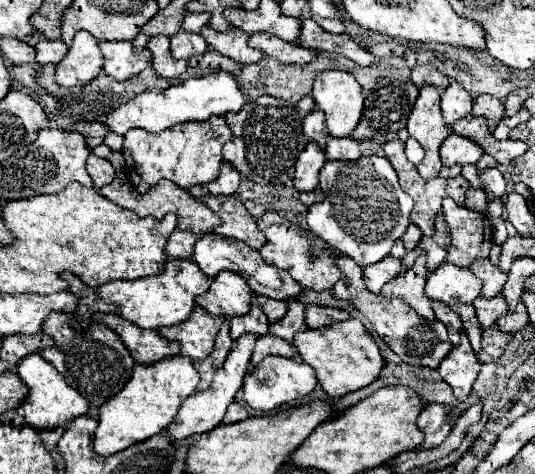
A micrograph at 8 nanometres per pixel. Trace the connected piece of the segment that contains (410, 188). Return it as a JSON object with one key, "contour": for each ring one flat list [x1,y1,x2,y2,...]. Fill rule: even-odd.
{"contour":[[392,140,392,142,386,142,384,144,384,152,386,152,386,158,390,160,390,164,394,166,396,174,398,174,398,180,400,180,400,186,402,190,406,190,412,198,414,198,414,210,410,214,410,220,412,224,416,224,424,236,432,236,434,234,434,218,440,214,440,208,442,208,442,200,444,198,452,198,456,204,464,206,464,200,466,200,466,190,468,190,468,180,464,176,456,176,456,178,432,178,432,180,424,180,416,166,412,162,408,162,406,154,404,154,404,142,402,140]]}

